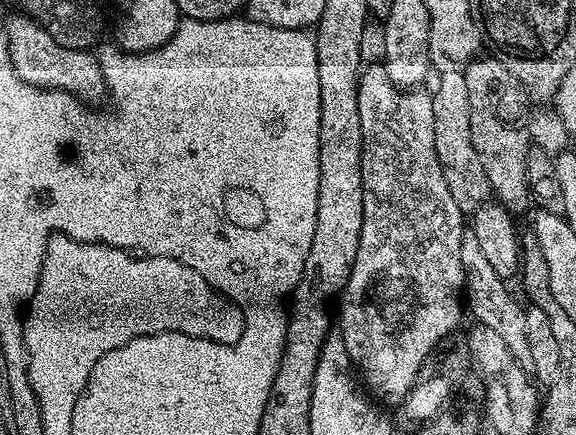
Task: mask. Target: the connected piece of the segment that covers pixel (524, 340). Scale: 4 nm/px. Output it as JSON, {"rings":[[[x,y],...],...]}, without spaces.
{"rings":[[[472,232],[462,235],[460,262],[464,264],[464,272],[466,273],[464,298],[468,303],[469,313],[471,310],[478,317],[477,321],[481,325],[492,328],[492,332],[496,332],[496,336],[500,336],[500,340],[504,340],[508,352],[523,370],[532,371],[532,356],[528,349],[528,336],[524,328],[526,311],[523,303],[518,303],[510,295],[510,290],[506,287],[509,285],[500,276],[496,276],[496,272],[484,256],[484,251],[480,248],[480,243],[476,241],[476,236]]]}

